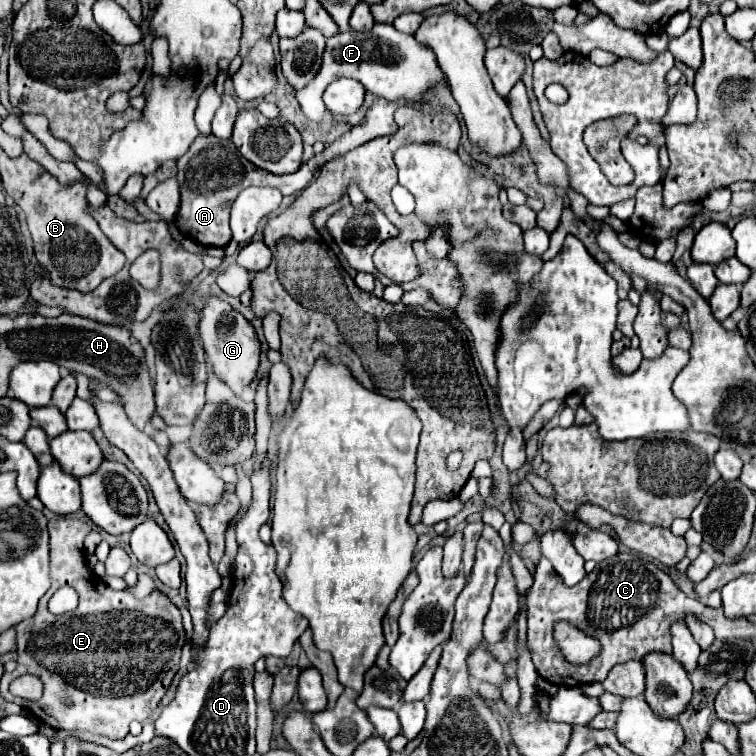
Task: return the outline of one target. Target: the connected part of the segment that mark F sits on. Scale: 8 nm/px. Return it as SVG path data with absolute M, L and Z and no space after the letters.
M375 24L373 30L367 32L339 32L331 38L327 38L327 46L323 52L323 64L317 72L317 76L301 90L295 92L303 114L311 122L321 122L327 108L321 100L321 94L325 92L327 84L331 84L337 78L353 78L361 80L365 88L381 96L389 102L393 100L407 100L411 104L421 104L423 102L423 92L429 88L429 84L445 78L443 72L437 66L435 54L431 48L419 44L411 34L397 32L391 24Z

